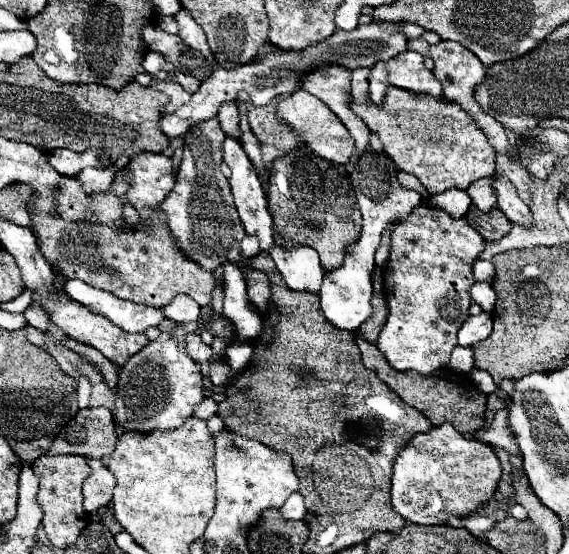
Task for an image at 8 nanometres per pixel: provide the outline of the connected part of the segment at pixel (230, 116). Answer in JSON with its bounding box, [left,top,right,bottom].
[218,101,240,139]

